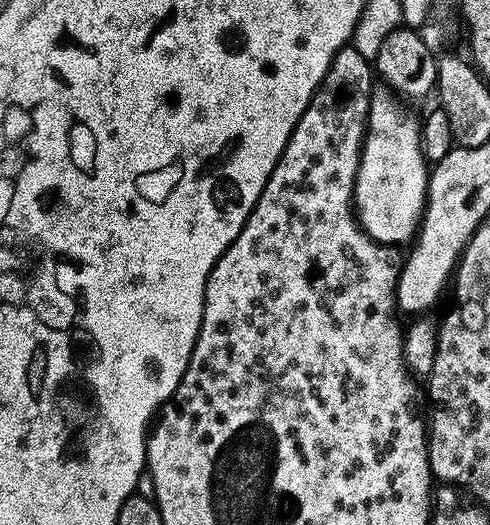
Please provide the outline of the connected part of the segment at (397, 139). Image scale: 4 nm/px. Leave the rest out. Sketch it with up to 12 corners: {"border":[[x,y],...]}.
{"border":[[374,92],[353,203],[408,246],[429,203],[422,122]]}

